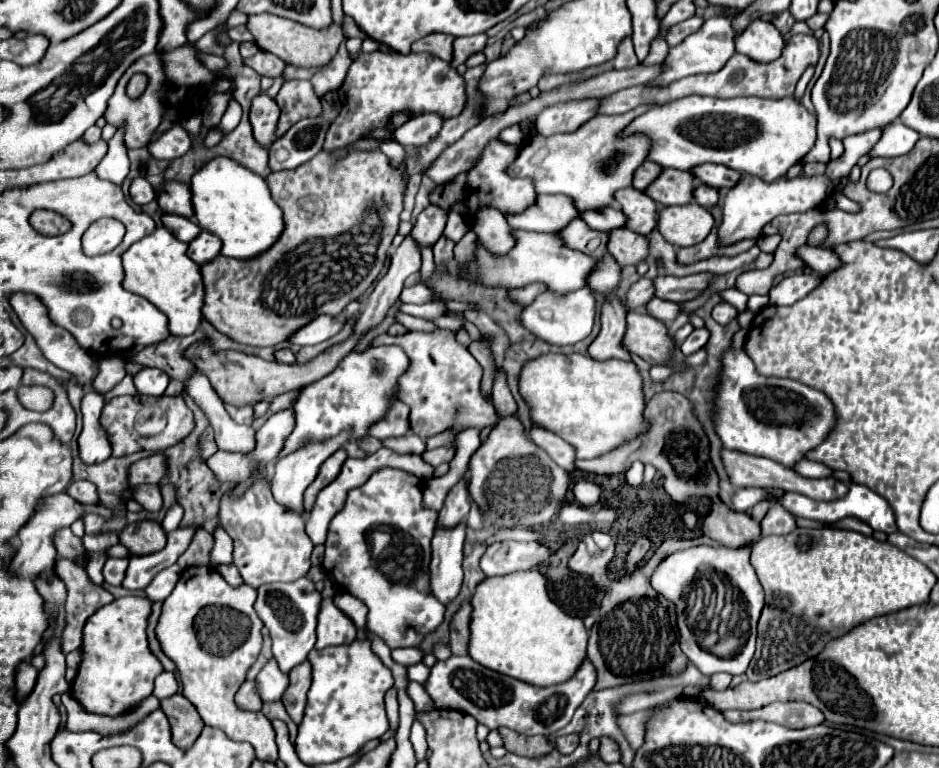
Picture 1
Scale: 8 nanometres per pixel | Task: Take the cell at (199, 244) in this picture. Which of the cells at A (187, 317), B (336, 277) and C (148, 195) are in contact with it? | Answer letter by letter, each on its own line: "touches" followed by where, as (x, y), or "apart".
A: touches (190, 257)
B: touches (211, 260)
C: apart

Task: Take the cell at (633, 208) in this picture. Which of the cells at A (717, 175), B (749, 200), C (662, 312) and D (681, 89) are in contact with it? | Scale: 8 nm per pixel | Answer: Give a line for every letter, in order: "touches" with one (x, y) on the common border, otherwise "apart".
A: apart
B: apart
C: apart
D: apart

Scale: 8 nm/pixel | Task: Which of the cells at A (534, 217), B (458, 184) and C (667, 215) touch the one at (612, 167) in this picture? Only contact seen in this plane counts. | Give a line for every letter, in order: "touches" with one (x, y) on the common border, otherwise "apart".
A: touches (563, 195)
B: touches (520, 177)
C: apart

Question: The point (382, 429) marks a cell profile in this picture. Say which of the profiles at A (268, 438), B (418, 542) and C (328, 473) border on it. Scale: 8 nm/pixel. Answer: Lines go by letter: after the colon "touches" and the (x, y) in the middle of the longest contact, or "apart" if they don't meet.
A: apart
B: apart
C: apart

